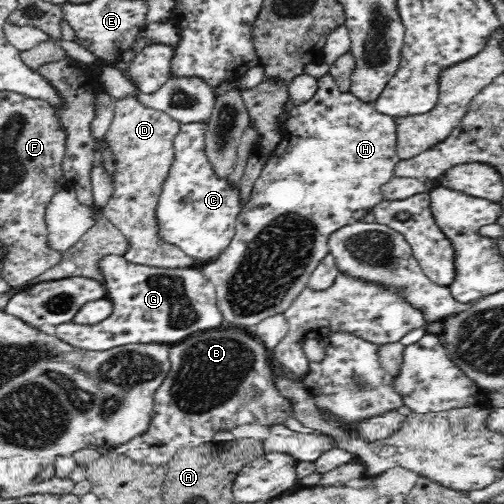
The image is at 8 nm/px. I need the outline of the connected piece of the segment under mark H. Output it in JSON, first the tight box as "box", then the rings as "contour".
{"box":[200,74,400,331],"contour":[[[329,74],[318,78],[318,88],[316,88],[316,94],[306,100],[304,104],[296,107],[294,112],[287,118],[284,124],[284,132],[282,140],[274,150],[272,156],[266,160],[264,168],[261,170],[261,174],[254,184],[250,198],[248,202],[243,206],[241,213],[236,219],[236,227],[234,238],[228,248],[219,254],[216,259],[205,262],[200,265],[200,269],[204,276],[214,284],[217,290],[217,305],[218,309],[222,311],[224,322],[227,322],[230,327],[240,328],[245,331],[251,331],[256,324],[260,324],[265,318],[270,318],[274,314],[283,314],[290,304],[296,300],[296,296],[306,288],[308,279],[317,266],[322,262],[322,258],[326,258],[326,254],[329,252],[328,236],[332,232],[336,232],[338,228],[342,228],[354,222],[353,215],[360,210],[370,210],[374,208],[379,202],[384,201],[382,194],[382,186],[387,184],[394,176],[393,172],[396,164],[400,160],[397,155],[397,128],[395,124],[395,118],[388,115],[383,115],[374,108],[373,103],[366,102],[354,97],[350,91],[342,92],[338,88],[336,81]]]}

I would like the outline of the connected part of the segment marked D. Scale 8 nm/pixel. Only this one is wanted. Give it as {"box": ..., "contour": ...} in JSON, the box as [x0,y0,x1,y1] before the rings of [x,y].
{"box":[101,97,196,268],"contour":[[[136,97],[118,99],[105,140],[114,153],[113,188],[110,200],[101,208],[103,215],[127,238],[130,248],[124,258],[134,264],[156,268],[190,268],[196,260],[159,237],[156,209],[160,193],[174,160],[174,136],[181,124],[169,114],[148,108]]]}

